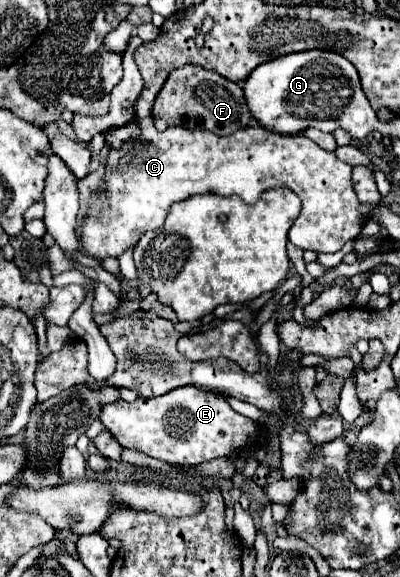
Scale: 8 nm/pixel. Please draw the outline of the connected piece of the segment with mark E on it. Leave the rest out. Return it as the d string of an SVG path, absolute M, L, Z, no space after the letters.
M194 387L174 389L160 397L138 397L134 403L122 399L102 407L100 421L114 435L114 439L128 449L138 449L150 457L162 459L172 465L196 467L216 457L226 457L230 451L248 445L250 451L264 447L268 457L264 463L272 469L280 465L280 441L268 429L260 431L260 425L236 411L218 393L196 391Z

